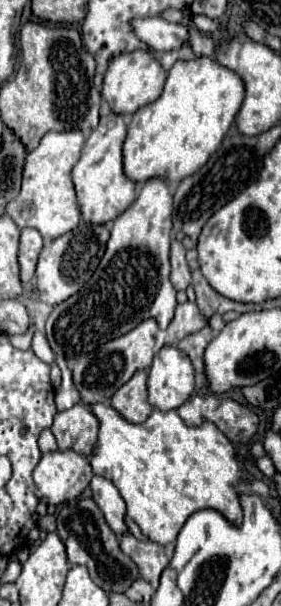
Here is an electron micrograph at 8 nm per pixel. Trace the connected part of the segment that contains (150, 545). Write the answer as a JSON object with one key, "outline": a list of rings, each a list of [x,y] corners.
{"outline":[[[123,534],[119,538],[119,542],[121,542],[121,550],[127,556],[131,556],[131,560],[139,566],[139,574],[143,576],[143,580],[157,586],[161,572],[169,566],[169,560],[163,552],[163,546],[155,544],[155,542],[137,540],[131,534]]]}

